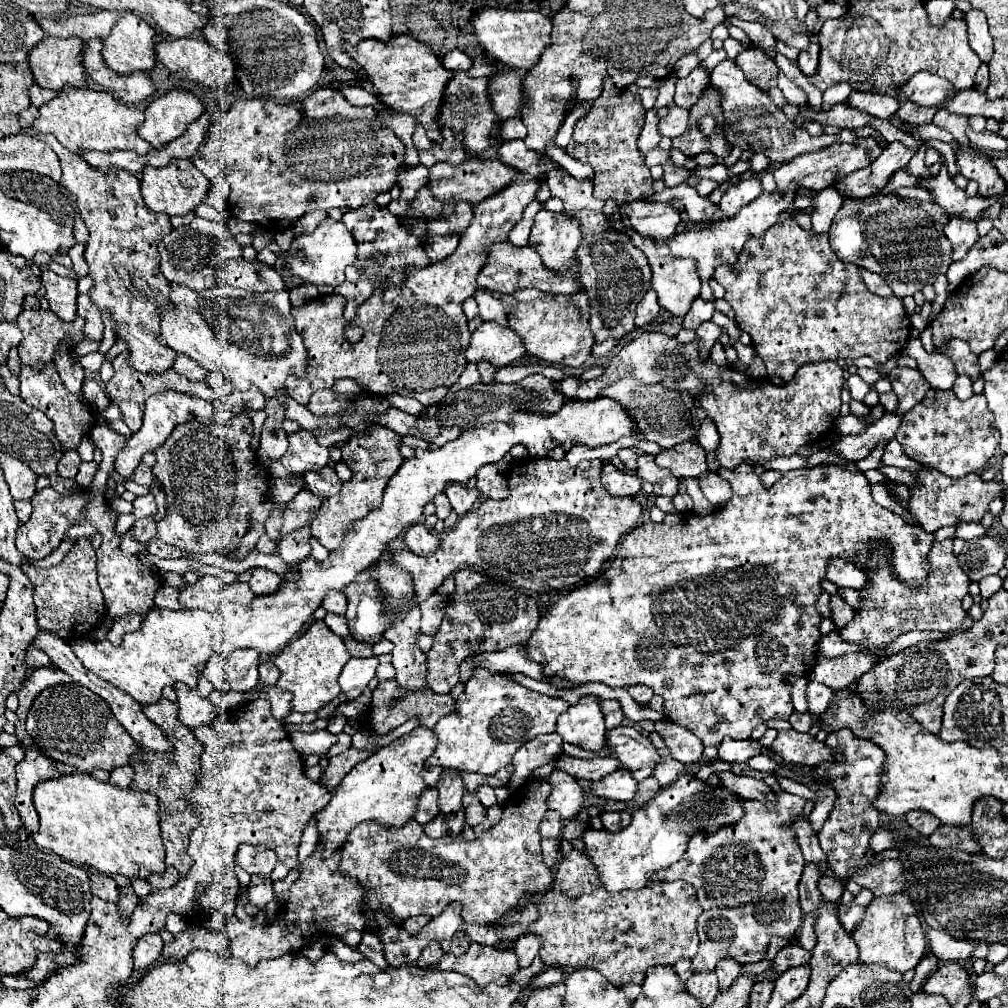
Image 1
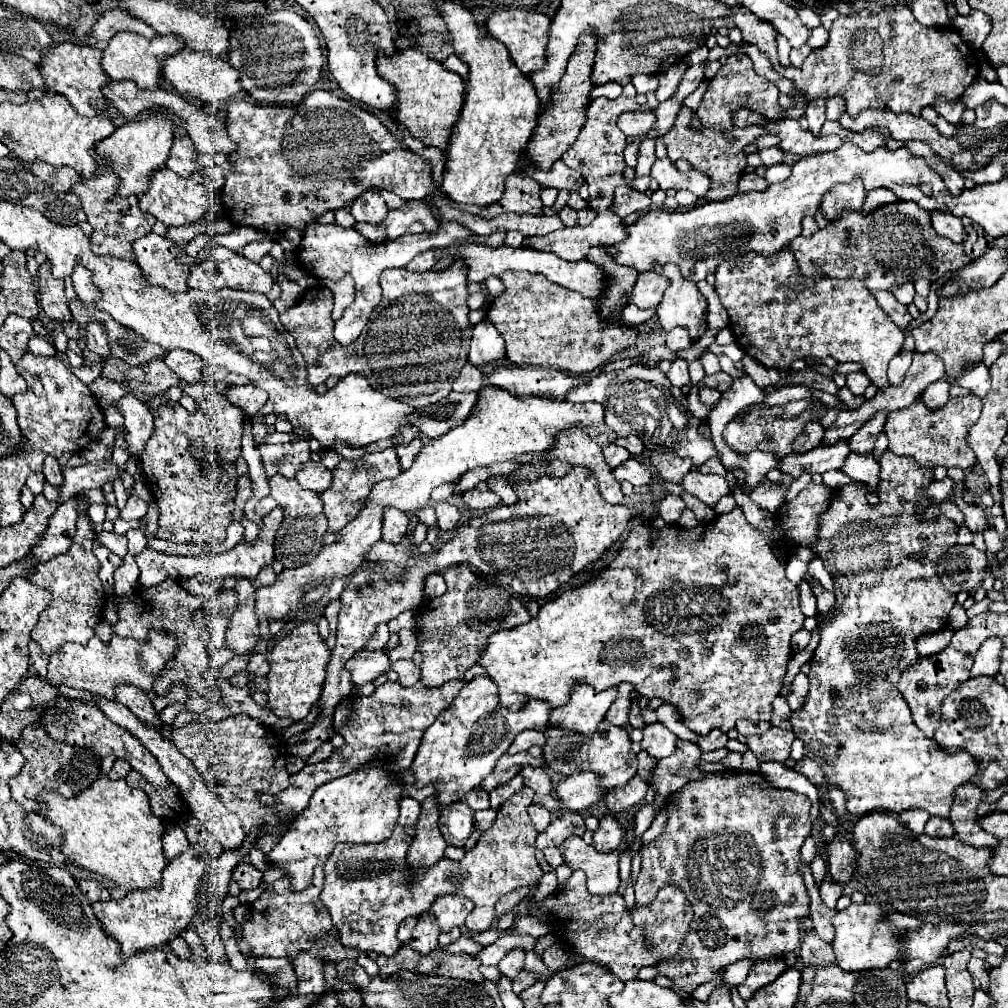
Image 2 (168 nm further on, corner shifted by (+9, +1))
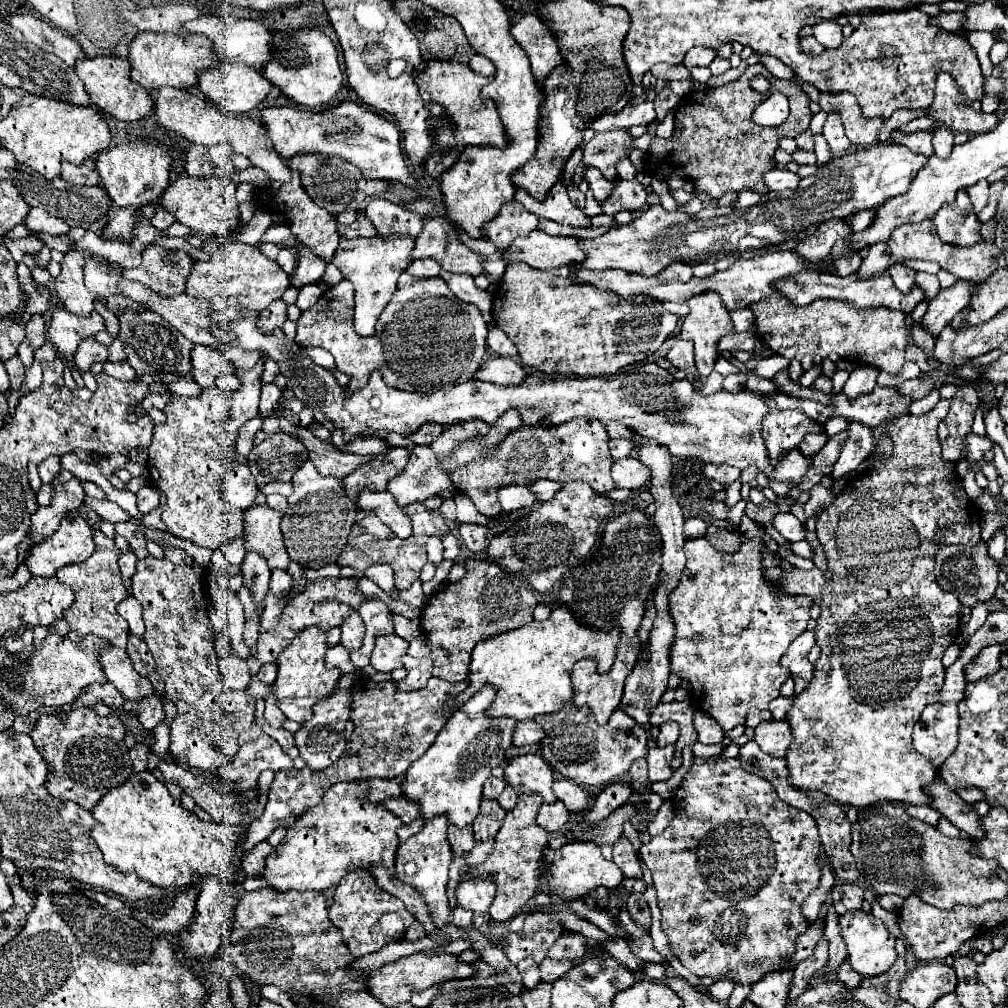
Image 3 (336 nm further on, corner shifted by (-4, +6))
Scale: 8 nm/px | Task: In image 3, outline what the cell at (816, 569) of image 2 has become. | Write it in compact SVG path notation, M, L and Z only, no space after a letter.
M801 540L801 542L789 542L789 548L791 548L791 552L795 552L797 556L813 558L813 550L811 550L811 546L809 546L805 540Z

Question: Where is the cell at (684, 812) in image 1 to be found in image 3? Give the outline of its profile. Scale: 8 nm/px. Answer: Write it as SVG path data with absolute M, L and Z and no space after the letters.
M569 842L559 850L545 848L543 862L547 864L545 874L543 874L547 880L547 888L551 894L557 894L563 902L585 898L591 890L599 886L615 890L623 880L621 870L613 862L605 860L601 854L601 848L593 842Z

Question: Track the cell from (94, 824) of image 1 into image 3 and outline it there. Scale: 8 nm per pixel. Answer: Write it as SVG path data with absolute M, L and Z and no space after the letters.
M149 770L139 772L129 778L129 782L107 792L101 802L91 810L95 818L93 840L103 852L105 862L119 868L121 872L135 872L139 878L159 886L159 888L185 888L191 886L197 878L203 876L219 876L235 866L237 846L243 842L247 834L247 822L229 826L219 822L203 822L191 810L181 806L181 800L169 796L169 790L163 782L159 782Z

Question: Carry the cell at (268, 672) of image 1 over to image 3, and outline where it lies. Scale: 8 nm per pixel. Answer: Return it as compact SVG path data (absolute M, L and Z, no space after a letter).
M265 664L265 666L261 666L261 668L259 668L259 674L257 674L257 678L259 678L263 684L267 684L267 686L271 686L271 684L275 682L275 676L277 676L277 666L275 666L275 664Z

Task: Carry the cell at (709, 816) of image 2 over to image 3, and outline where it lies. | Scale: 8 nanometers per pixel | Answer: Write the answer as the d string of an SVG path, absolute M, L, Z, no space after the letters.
M725 756L693 758L693 766L683 776L681 786L675 792L673 804L675 804L675 818L659 836L655 836L649 844L641 848L641 858L653 874L653 886L657 890L657 904L663 916L661 924L663 924L665 934L669 936L671 948L675 950L679 962L685 968L689 968L695 976L709 976L713 980L727 978L727 980L733 980L735 984L753 984L753 982L759 982L769 970L789 968L791 954L795 952L795 942L809 926L809 922L801 914L801 902L819 886L819 878L821 878L819 856L823 854L823 850L821 850L821 840L819 840L815 820L807 812L781 802L777 794L773 794L773 788L769 786L769 782L741 770L739 758L725 758Z

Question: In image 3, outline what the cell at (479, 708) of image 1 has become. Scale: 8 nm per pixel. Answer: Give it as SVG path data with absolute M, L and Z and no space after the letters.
M485 686L485 690L479 690L465 706L455 710L429 750L409 766L401 790L405 798L421 806L423 820L445 814L449 824L465 828L477 818L483 782L491 776L491 768L499 766L505 758L505 750L513 744L511 736L517 724L513 718L485 718L493 692L491 686Z

